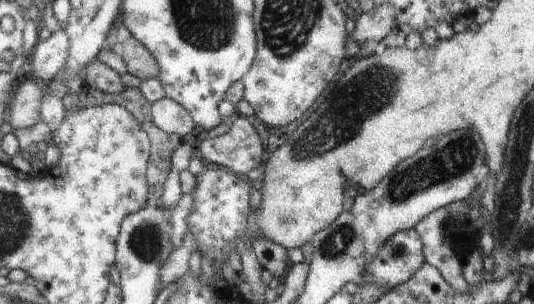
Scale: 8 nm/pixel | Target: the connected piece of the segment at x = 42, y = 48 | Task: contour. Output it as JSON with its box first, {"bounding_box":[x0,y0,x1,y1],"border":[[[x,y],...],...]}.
{"bounding_box":[26,27,69,85],"border":[[[63,27],[49,39],[39,41],[29,55],[26,74],[45,85],[65,66],[69,53],[69,37]]]}

